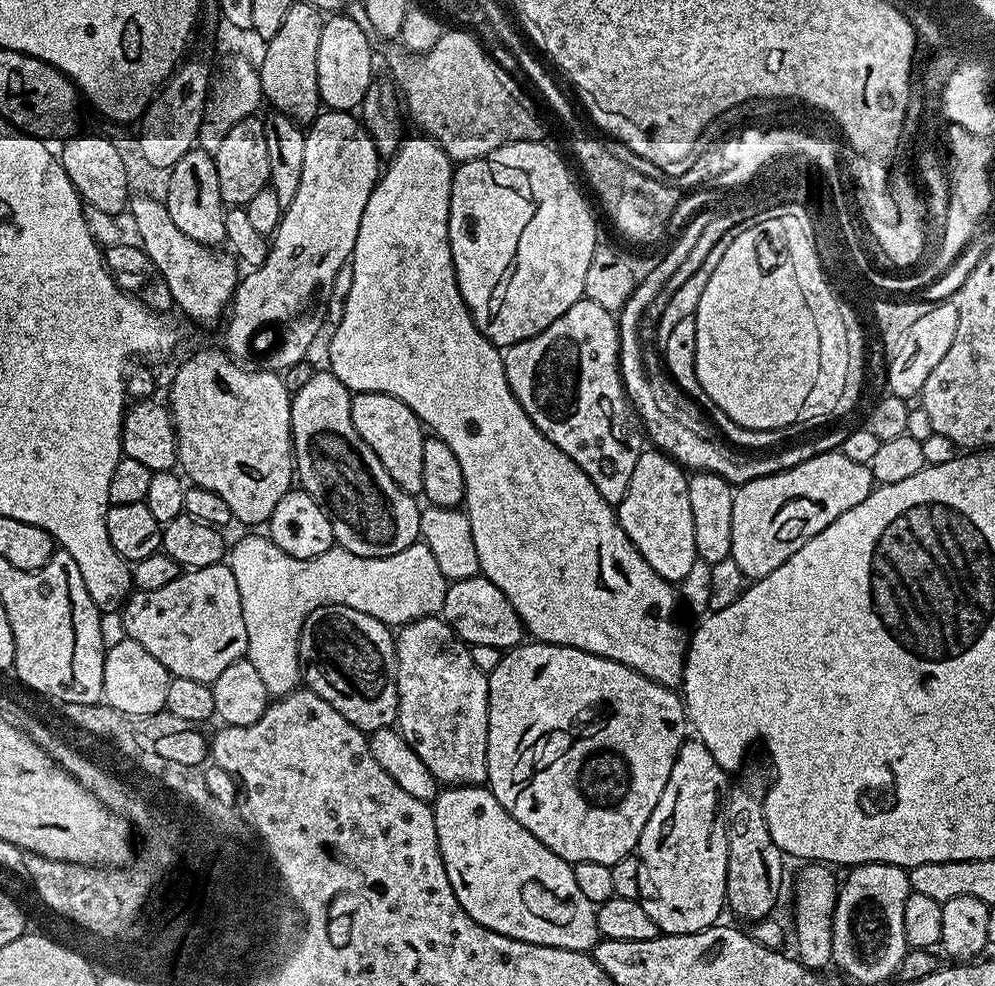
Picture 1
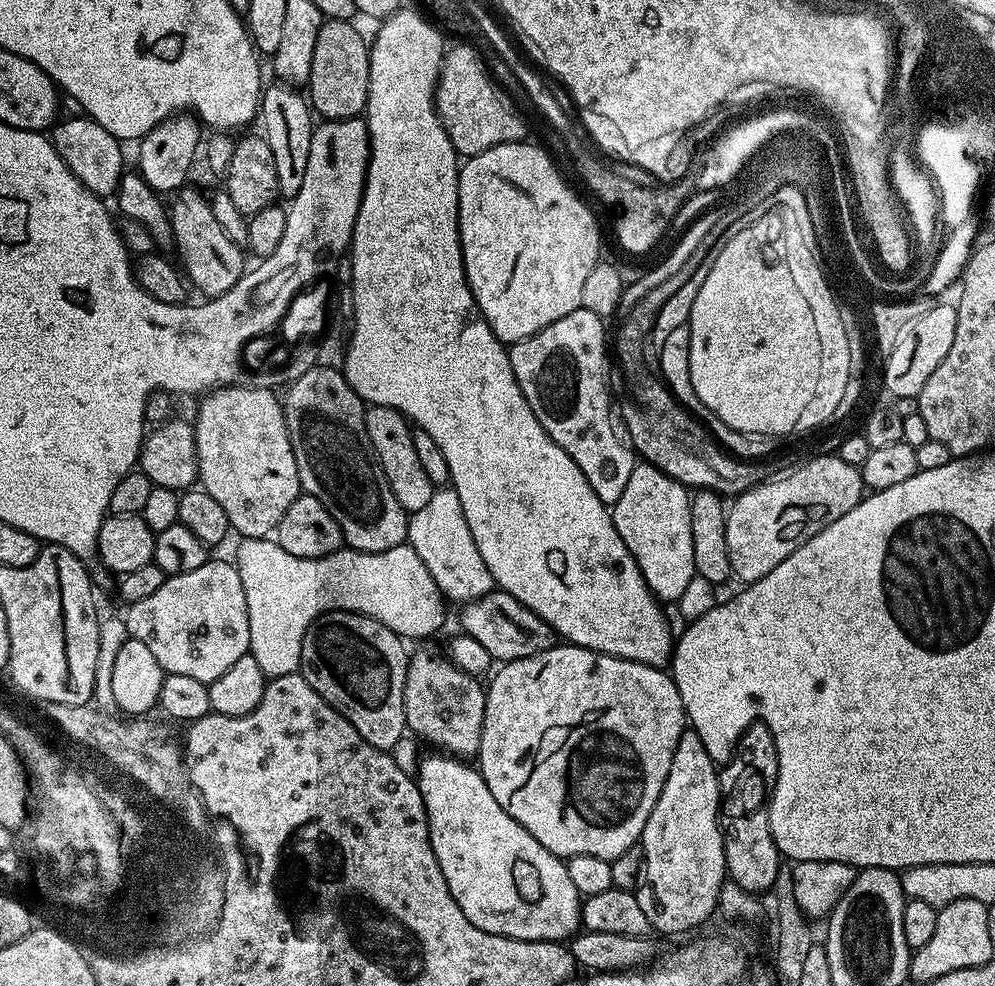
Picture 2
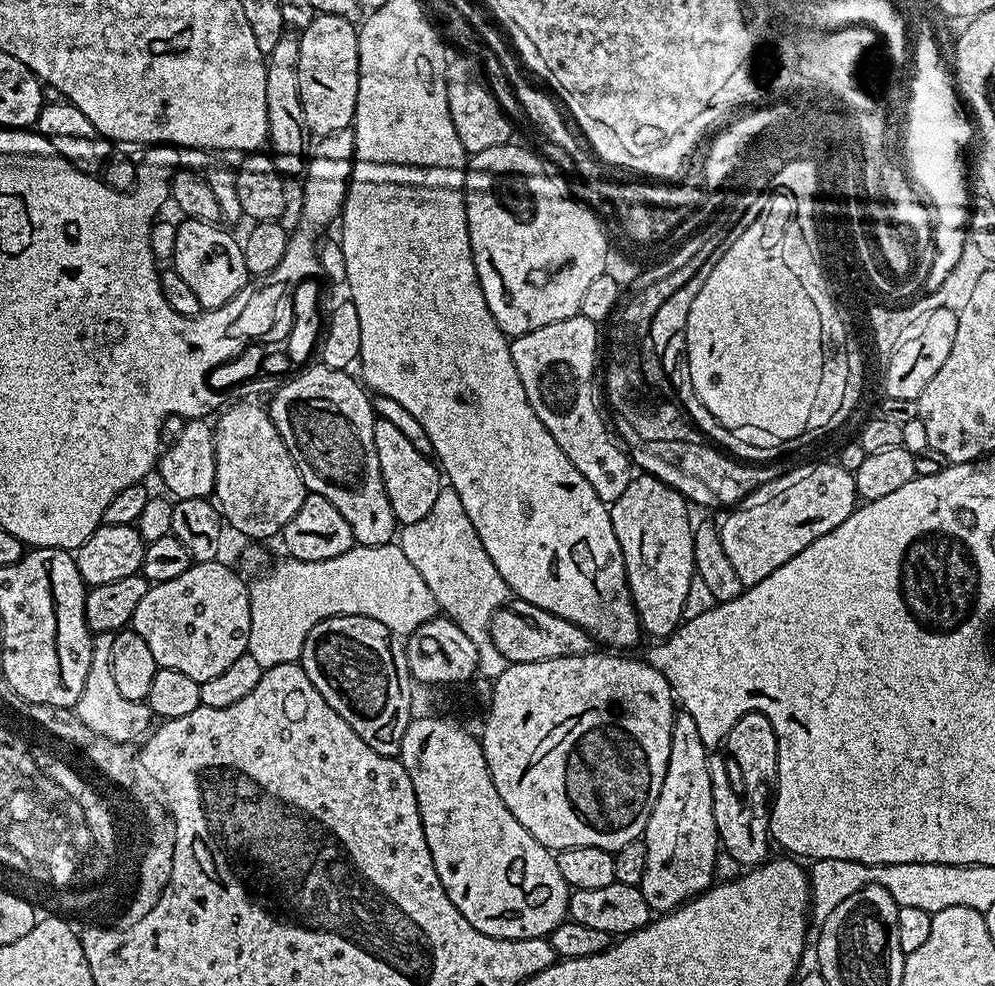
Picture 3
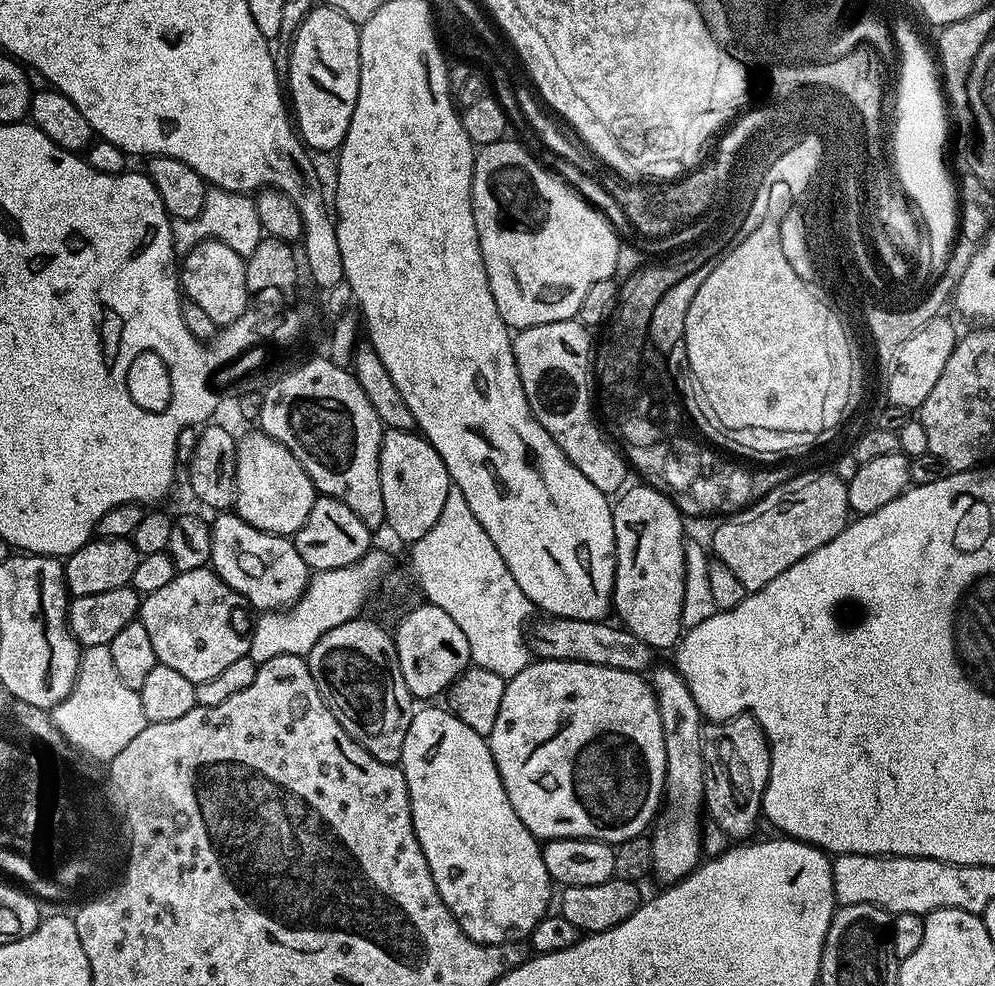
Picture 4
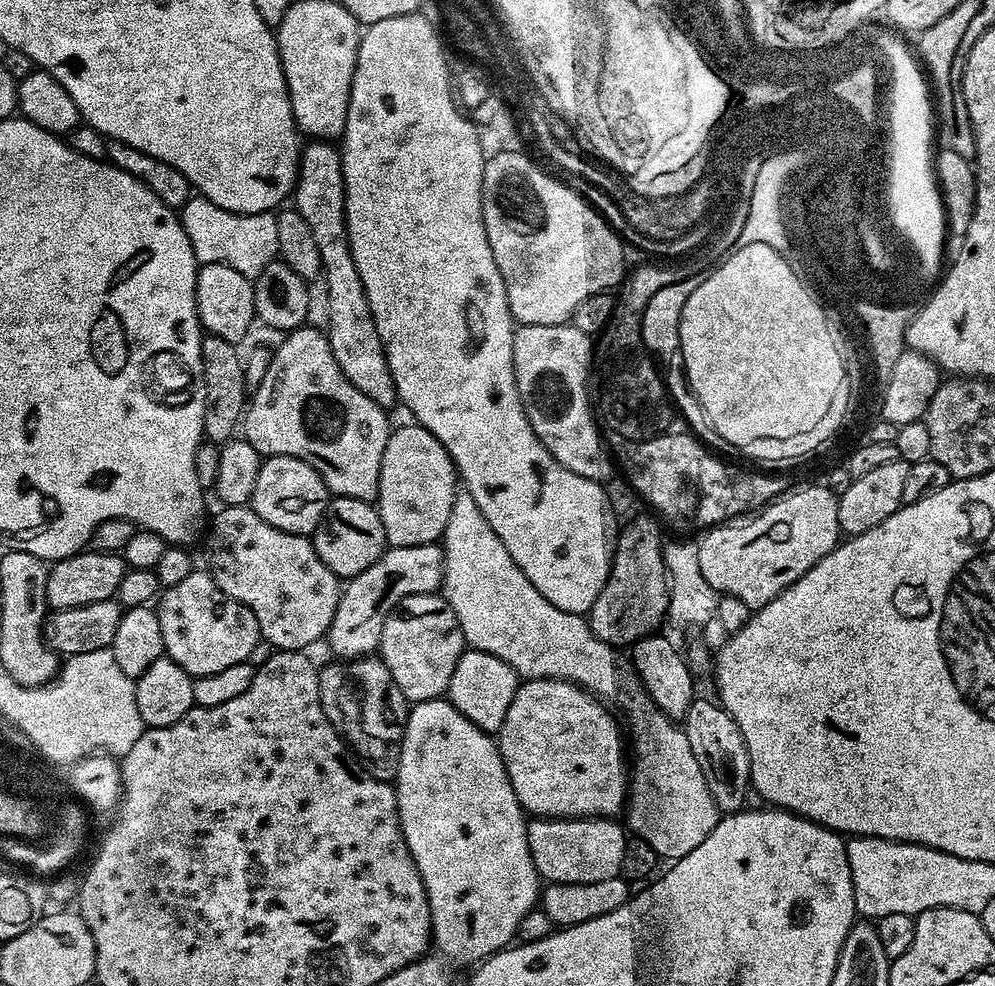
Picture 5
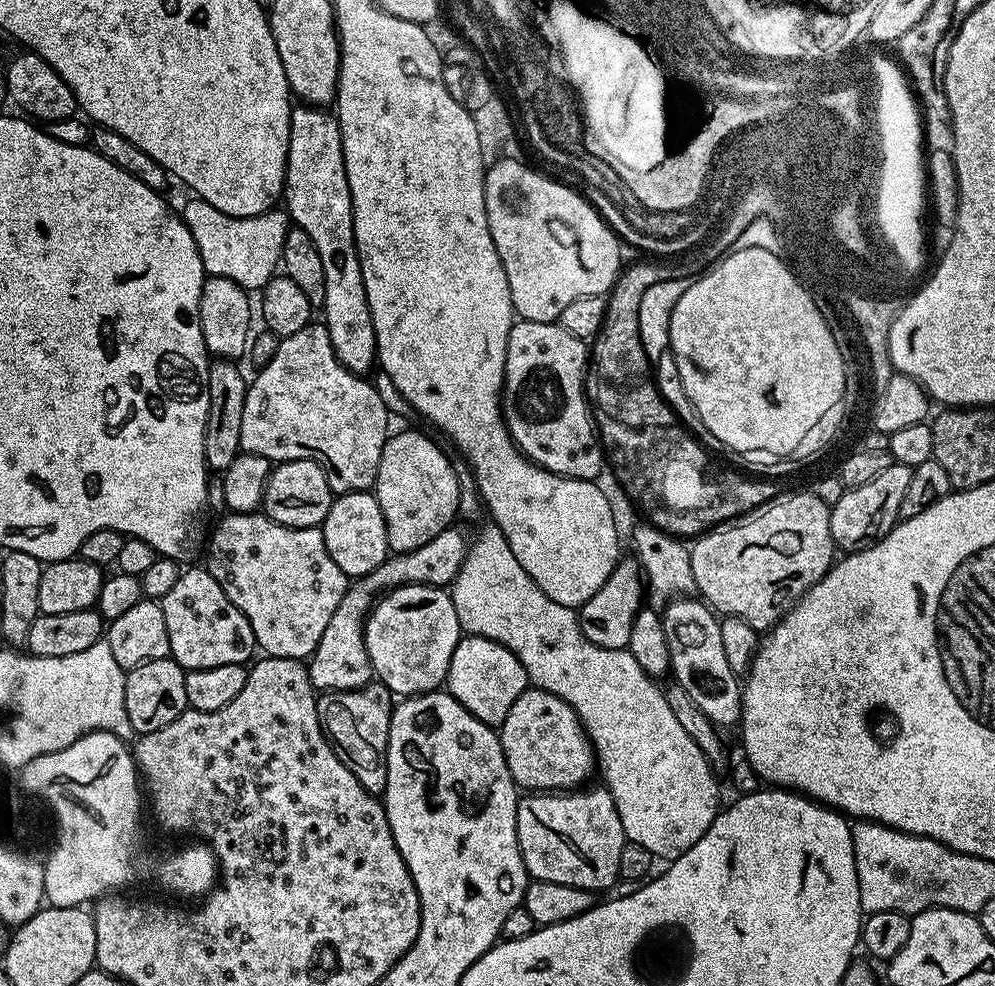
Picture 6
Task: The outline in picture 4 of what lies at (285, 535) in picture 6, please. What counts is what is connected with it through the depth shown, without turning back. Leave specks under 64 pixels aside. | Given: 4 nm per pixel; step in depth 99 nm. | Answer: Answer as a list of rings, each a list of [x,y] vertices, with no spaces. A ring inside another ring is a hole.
[[[232,510],[221,511],[217,516],[220,517],[218,517],[216,521],[213,519],[210,524],[212,530],[212,533],[210,534],[210,567],[213,572],[218,574],[218,578],[222,578],[222,582],[226,582],[226,586],[230,586],[230,590],[234,590],[236,593],[238,593],[243,600],[247,600],[253,609],[260,608],[256,610],[259,610],[261,613],[287,610],[291,608],[293,604],[300,601],[300,596],[308,588],[310,569],[306,566],[306,562],[302,562],[302,554],[298,554],[298,550],[292,544],[291,539],[286,536],[275,536],[269,532],[258,530],[254,526],[247,524],[242,517],[237,516],[235,511]]]

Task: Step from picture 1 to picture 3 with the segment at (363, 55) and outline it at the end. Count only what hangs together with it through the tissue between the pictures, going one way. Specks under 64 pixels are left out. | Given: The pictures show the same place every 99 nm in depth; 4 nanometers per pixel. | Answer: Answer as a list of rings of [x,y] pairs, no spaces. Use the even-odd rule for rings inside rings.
[[[316,14],[310,26],[299,33],[298,90],[302,98],[302,111],[306,113],[306,126],[313,137],[329,136],[349,127],[356,113],[358,102],[358,28],[355,23],[341,16]]]

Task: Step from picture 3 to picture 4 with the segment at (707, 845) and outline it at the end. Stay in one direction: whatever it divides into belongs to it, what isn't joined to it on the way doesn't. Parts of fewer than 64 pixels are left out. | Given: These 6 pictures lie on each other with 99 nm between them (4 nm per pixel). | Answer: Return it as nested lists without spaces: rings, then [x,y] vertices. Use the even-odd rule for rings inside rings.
[[[671,663],[659,664],[651,669],[650,683],[658,702],[658,712],[662,714],[662,734],[666,742],[668,799],[666,811],[663,813],[664,821],[662,816],[655,825],[656,832],[654,828],[651,833],[654,846],[652,870],[655,879],[660,879],[661,885],[667,886],[684,880],[702,860],[702,823],[700,824],[700,812],[702,816],[704,802],[702,742],[706,721],[700,715],[698,702],[694,702],[694,694],[690,694],[680,671]]]

